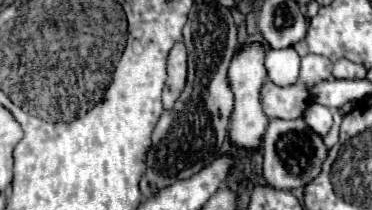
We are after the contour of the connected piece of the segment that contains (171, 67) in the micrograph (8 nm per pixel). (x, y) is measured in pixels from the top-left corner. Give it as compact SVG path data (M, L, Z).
M178 41L168 57L168 81L162 93L162 105L164 109L172 109L180 93L186 85L186 47L182 41Z

